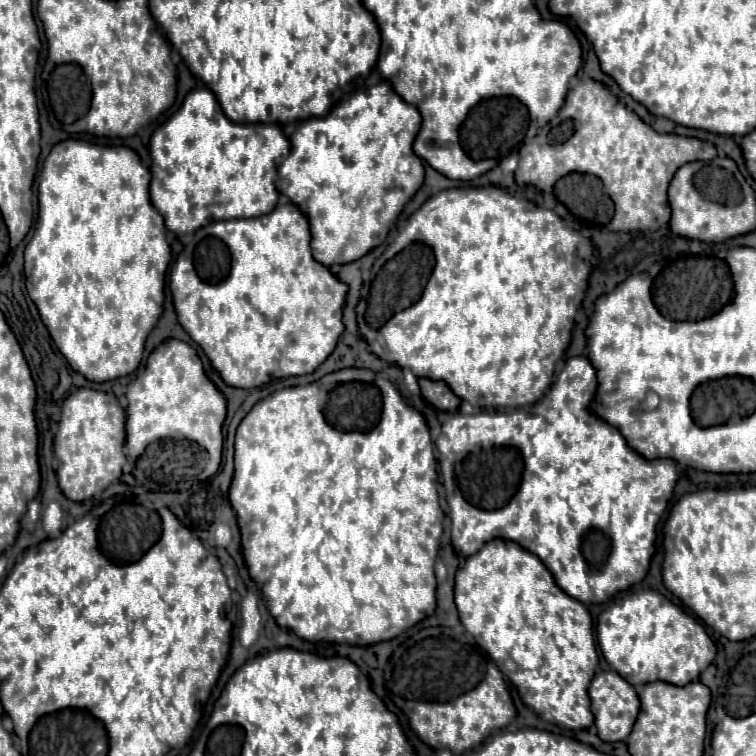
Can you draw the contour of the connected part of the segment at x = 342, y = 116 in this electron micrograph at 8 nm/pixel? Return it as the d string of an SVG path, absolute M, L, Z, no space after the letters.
M379 82L333 106L325 118L305 120L305 124L293 132L291 152L277 168L277 188L307 214L313 236L313 256L321 264L353 262L385 242L391 224L425 180L423 160L413 152L413 140L419 128L419 110L407 104L389 82Z

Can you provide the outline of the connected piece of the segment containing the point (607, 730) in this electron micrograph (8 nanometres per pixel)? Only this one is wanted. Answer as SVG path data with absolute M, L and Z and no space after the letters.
M607 670L593 678L593 682L589 686L589 696L591 696L591 712L595 716L595 726L597 726L599 738L605 742L625 740L631 734L631 728L637 720L639 706L641 706L635 688L625 678L621 678L615 670Z

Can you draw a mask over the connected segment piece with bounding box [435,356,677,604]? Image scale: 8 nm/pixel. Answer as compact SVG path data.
M575 356L565 362L563 372L557 376L557 382L551 386L551 390L545 394L545 398L537 404L515 408L511 412L479 412L479 414L461 414L455 412L447 416L443 422L441 436L437 438L437 452L439 452L439 466L441 466L441 480L445 488L445 498L449 504L449 516L451 516L451 542L453 548L463 554L471 556L475 554L485 542L493 538L505 538L513 540L525 550L537 554L543 564L551 570L555 576L557 584L561 586L563 592L569 596L581 600L583 604L603 604L607 602L613 594L627 590L629 586L641 582L649 570L653 552L655 552L655 540L657 540L657 524L673 496L673 488L677 484L677 464L671 458L655 458L655 460L645 460L641 454L637 454L631 446L627 446L623 434L607 424L603 418L591 412L591 402L597 392L597 370L589 362L587 356Z

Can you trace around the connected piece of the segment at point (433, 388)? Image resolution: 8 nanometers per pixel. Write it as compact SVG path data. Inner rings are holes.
M419 378L419 386L421 386L423 398L427 402L431 402L437 410L449 412L449 410L459 408L459 404L461 404L461 400L453 394L453 390L441 380L435 382L435 380L429 380L429 378Z

